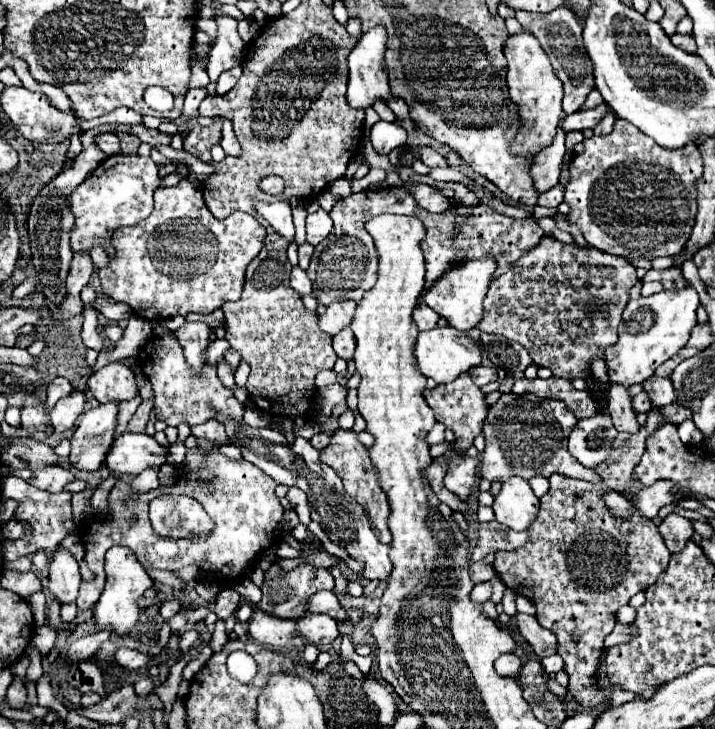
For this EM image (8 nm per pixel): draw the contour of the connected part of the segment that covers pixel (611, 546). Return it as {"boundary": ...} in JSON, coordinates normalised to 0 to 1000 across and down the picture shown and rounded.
{"boundary":[[[908,564],[905,572],[908,572],[905,583],[897,586],[894,594],[888,597],[866,594],[857,605],[855,624],[846,630],[846,635],[829,643],[843,657],[843,663],[832,665],[790,652],[771,652],[768,674],[757,684],[754,704],[748,715],[737,723],[737,734],[740,734],[737,745],[720,756],[692,759],[690,778],[698,794],[712,808],[745,824],[745,830],[751,833],[751,852],[757,855],[757,860],[779,871],[779,896],[790,909],[787,920],[796,926],[793,945],[801,953],[801,959],[815,970],[835,970],[846,964],[846,948],[835,940],[835,923],[838,923],[838,901],[843,896],[843,877],[857,866],[863,855],[860,841],[866,838],[866,833],[877,830],[888,813],[910,805],[919,797],[919,791],[933,781],[938,764],[936,753],[922,737],[919,720],[910,712],[899,709],[888,695],[877,712],[866,712],[849,698],[843,687],[843,679],[849,674],[863,674],[871,682],[885,679],[888,674],[885,643],[902,619],[902,602],[905,597],[910,597],[910,591],[916,591],[916,586],[930,580],[922,564]]]}

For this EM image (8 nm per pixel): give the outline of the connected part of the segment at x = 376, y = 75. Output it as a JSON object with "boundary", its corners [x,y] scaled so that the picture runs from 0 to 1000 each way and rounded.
{"boundary":[[[524,37],[508,48],[502,62],[488,75],[488,122],[485,141],[499,150],[513,150],[524,139],[544,139],[547,125],[541,97],[536,92],[536,70],[541,45]]]}

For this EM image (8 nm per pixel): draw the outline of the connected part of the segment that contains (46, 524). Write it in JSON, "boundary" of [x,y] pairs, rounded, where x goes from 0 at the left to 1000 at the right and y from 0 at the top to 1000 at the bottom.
{"boundary":[[[7,654],[1,663],[1,679],[21,684],[27,690],[21,706],[46,723],[43,737],[7,742],[1,748],[4,767],[10,767],[10,770],[21,770],[27,764],[35,764],[35,761],[43,761],[52,756],[74,756],[97,731],[105,728],[99,694],[101,678],[94,674],[85,674],[85,676],[55,674],[52,668],[43,668],[41,663],[35,663],[29,654]]]}

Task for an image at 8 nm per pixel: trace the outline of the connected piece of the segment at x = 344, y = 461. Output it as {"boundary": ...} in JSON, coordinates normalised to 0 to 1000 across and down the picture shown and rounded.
{"boundary":[[[474,588],[466,599],[463,599],[463,608],[449,619],[449,630],[452,635],[457,635],[460,641],[466,641],[471,646],[471,652],[480,657],[480,665],[483,665],[483,674],[499,684],[502,693],[510,695],[512,706],[516,706],[519,717],[522,717],[522,726],[524,726],[524,734],[533,745],[547,745],[547,731],[544,731],[544,723],[541,723],[541,709],[544,709],[544,690],[541,690],[541,682],[538,676],[533,674],[530,663],[527,663],[527,652],[524,652],[524,643],[519,638],[519,630],[516,630],[516,619],[510,610],[505,610],[499,605],[499,594],[494,591],[483,591],[483,588]]]}

